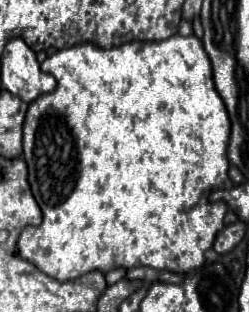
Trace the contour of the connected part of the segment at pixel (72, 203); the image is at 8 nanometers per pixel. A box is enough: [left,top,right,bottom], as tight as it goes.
[19,34,231,282]

